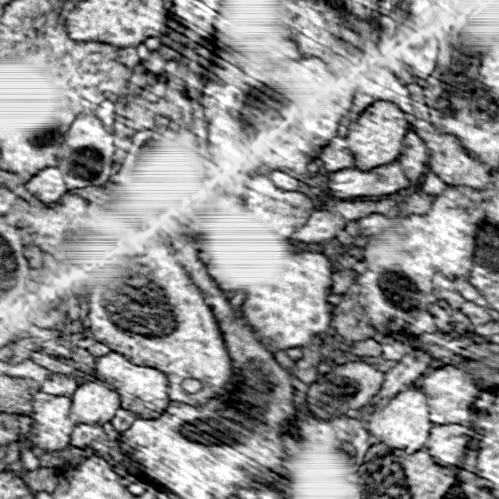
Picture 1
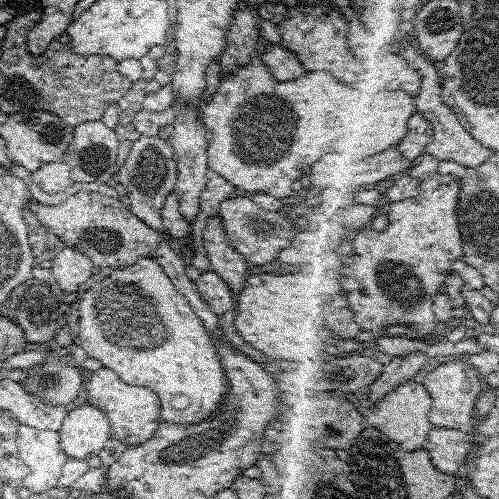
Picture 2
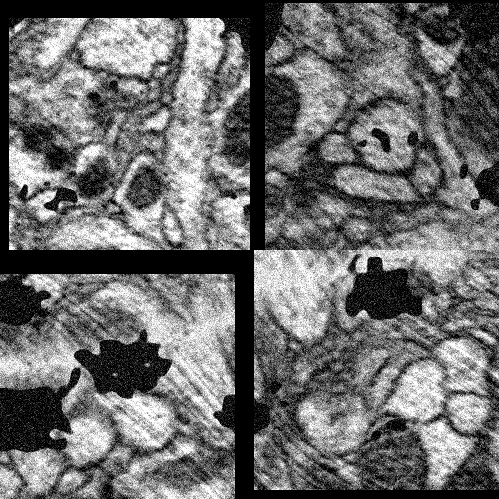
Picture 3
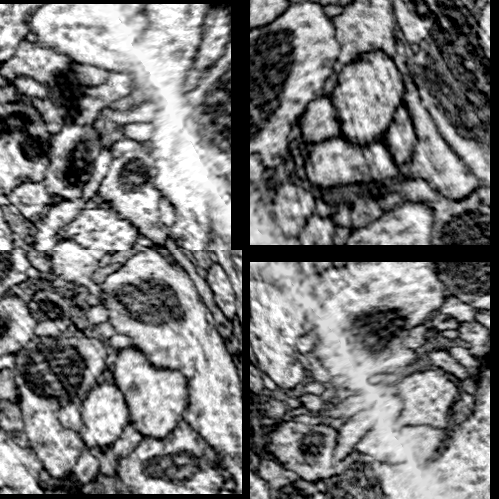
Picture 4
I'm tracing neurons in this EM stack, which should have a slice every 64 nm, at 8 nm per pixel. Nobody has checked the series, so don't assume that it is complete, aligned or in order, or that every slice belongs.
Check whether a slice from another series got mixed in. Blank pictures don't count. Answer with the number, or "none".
none

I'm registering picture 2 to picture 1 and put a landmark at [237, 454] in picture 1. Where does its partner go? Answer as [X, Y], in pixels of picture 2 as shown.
[221, 461]

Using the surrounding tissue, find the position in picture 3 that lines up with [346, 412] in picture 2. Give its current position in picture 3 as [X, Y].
[354, 411]

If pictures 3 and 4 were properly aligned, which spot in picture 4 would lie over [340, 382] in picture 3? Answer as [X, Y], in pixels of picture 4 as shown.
[316, 418]

